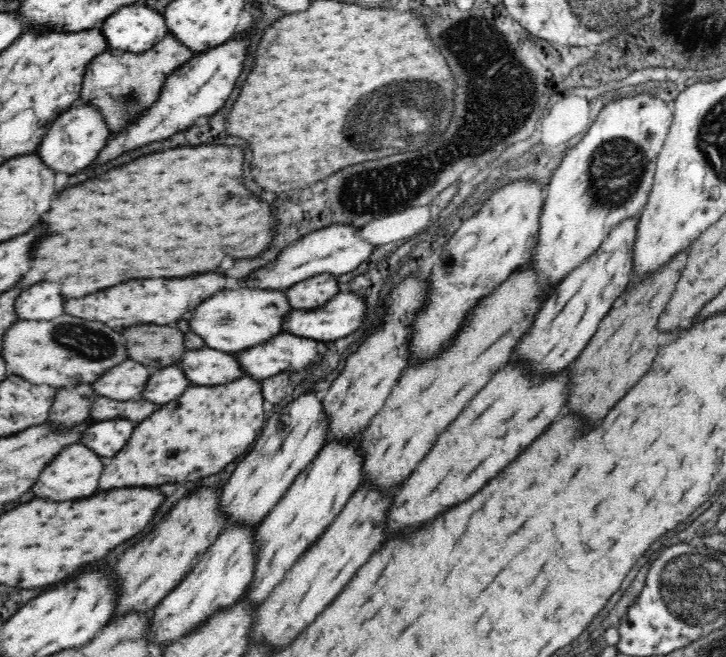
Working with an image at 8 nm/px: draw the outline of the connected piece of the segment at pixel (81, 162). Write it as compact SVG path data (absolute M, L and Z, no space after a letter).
M83 103L70 106L49 126L36 153L48 168L66 174L76 174L90 166L98 158L98 152L104 148L110 134L102 113L95 106Z

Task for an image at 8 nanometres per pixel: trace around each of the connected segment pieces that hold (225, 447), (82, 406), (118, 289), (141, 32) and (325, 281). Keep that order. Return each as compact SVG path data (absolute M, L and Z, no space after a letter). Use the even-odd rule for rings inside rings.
M250 376L212 388L186 388L178 400L160 406L134 428L126 448L104 464L98 488L182 484L224 470L254 444L254 434L258 438L262 432L268 416L262 407L264 401L260 383Z
M84 383L72 392L68 390L58 390L56 392L56 402L50 410L48 422L68 426L74 429L76 424L81 424L90 419L90 406L96 400L97 394L93 391L90 383Z
M206 272L198 276L188 276L188 278L174 278L174 280L130 280L124 284L118 284L114 288L104 288L100 292L94 292L84 298L76 300L66 300L64 310L66 314L78 316L78 318L88 318L88 320L98 320L104 322L106 326L114 328L114 331L124 330L134 324L170 324L178 320L184 312L196 308L202 300L214 296L214 292L220 292L224 288L224 276L220 272Z
M136 4L120 7L100 27L108 49L135 55L152 49L169 32L162 13Z
M318 273L312 278L293 284L284 291L292 309L310 311L328 304L328 301L342 289L343 285L339 284L335 275Z

